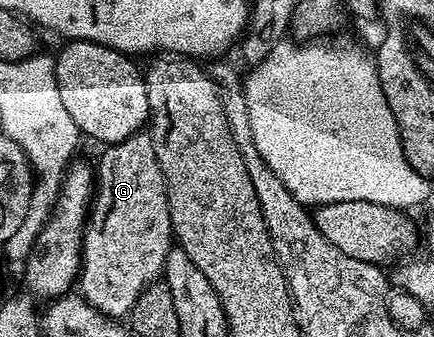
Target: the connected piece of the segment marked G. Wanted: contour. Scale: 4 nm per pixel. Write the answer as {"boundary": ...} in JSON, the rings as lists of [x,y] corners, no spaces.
{"boundary":[[[138,132],[127,140],[104,147],[101,163],[95,166],[95,193],[85,224],[85,238],[81,242],[81,272],[79,293],[101,314],[114,320],[132,315],[133,305],[153,282],[162,277],[165,261],[174,241],[167,188],[159,160],[155,156],[152,133]]]}

